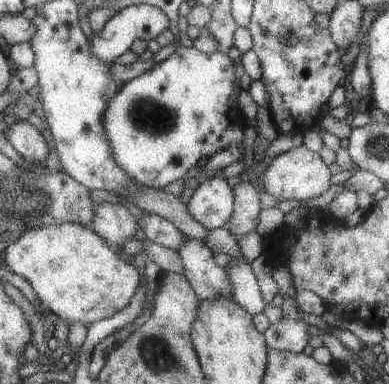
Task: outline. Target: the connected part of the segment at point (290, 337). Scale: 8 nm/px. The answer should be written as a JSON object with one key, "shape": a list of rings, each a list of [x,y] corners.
{"shape":[[[285,295],[283,320],[272,324],[264,332],[270,348],[293,353],[302,353],[307,348],[309,339],[313,336],[307,332],[309,324],[303,322],[299,312],[301,310],[299,310],[295,298]]]}

